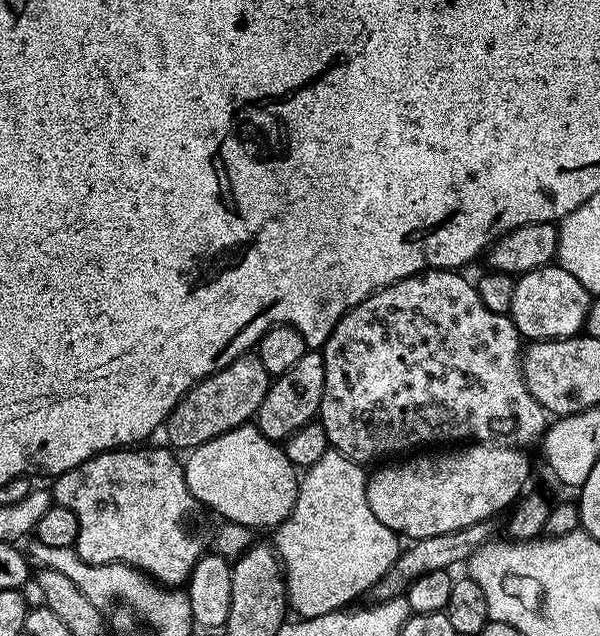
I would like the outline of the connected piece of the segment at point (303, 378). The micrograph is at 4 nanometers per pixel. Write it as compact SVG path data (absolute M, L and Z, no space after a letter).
M323 353L304 354L302 360L298 360L298 364L294 364L294 368L275 375L274 381L266 392L266 400L262 400L260 410L255 416L254 425L269 441L275 444L283 443L319 415L325 384L326 368Z

